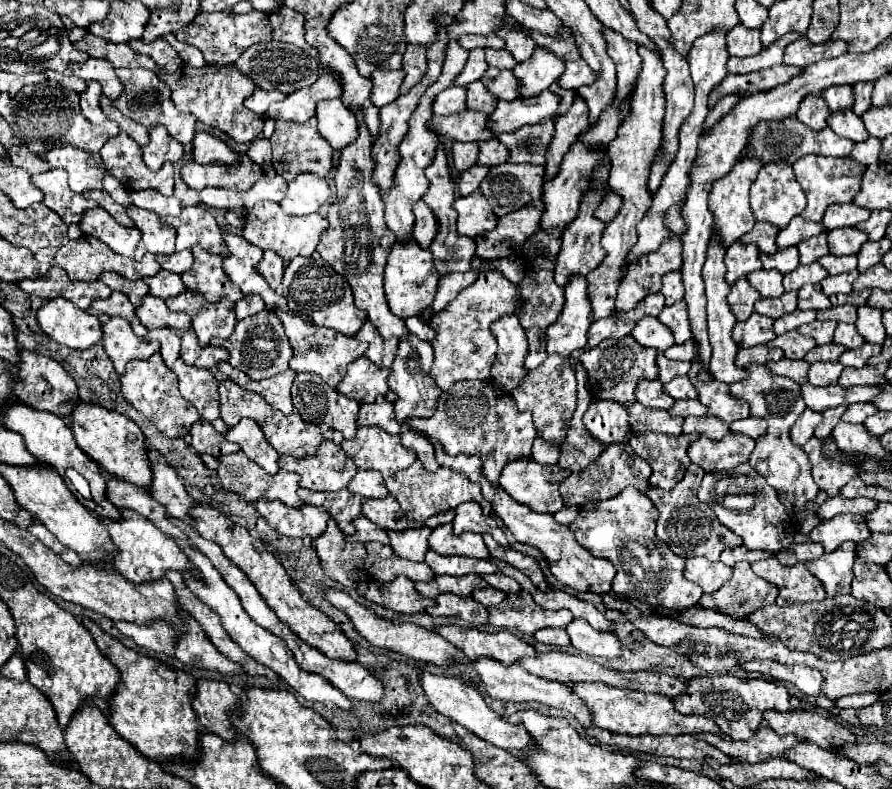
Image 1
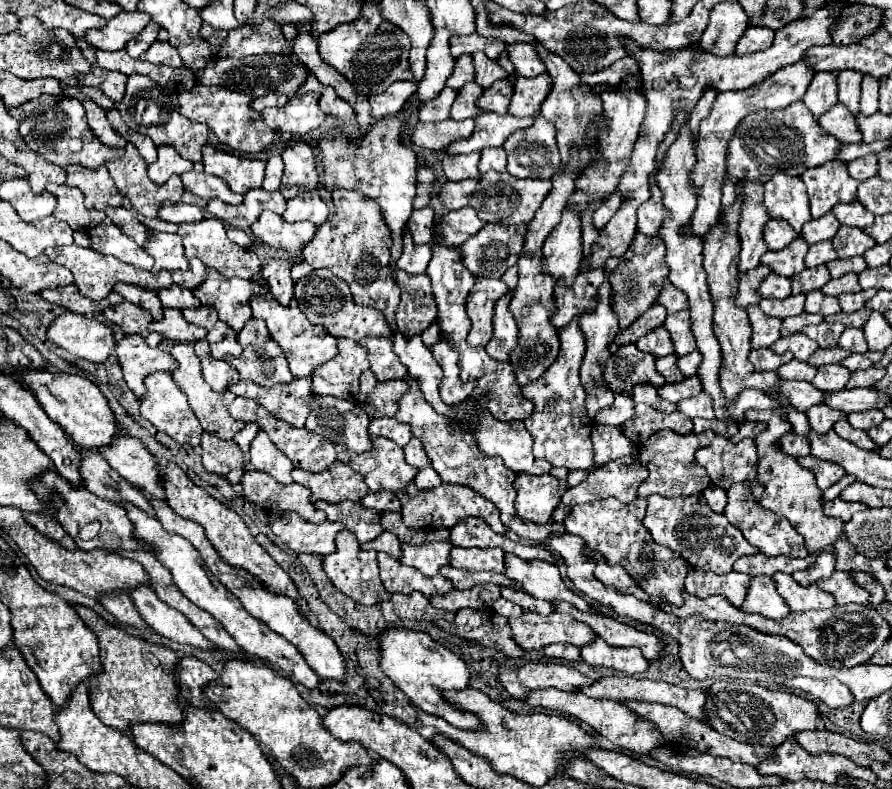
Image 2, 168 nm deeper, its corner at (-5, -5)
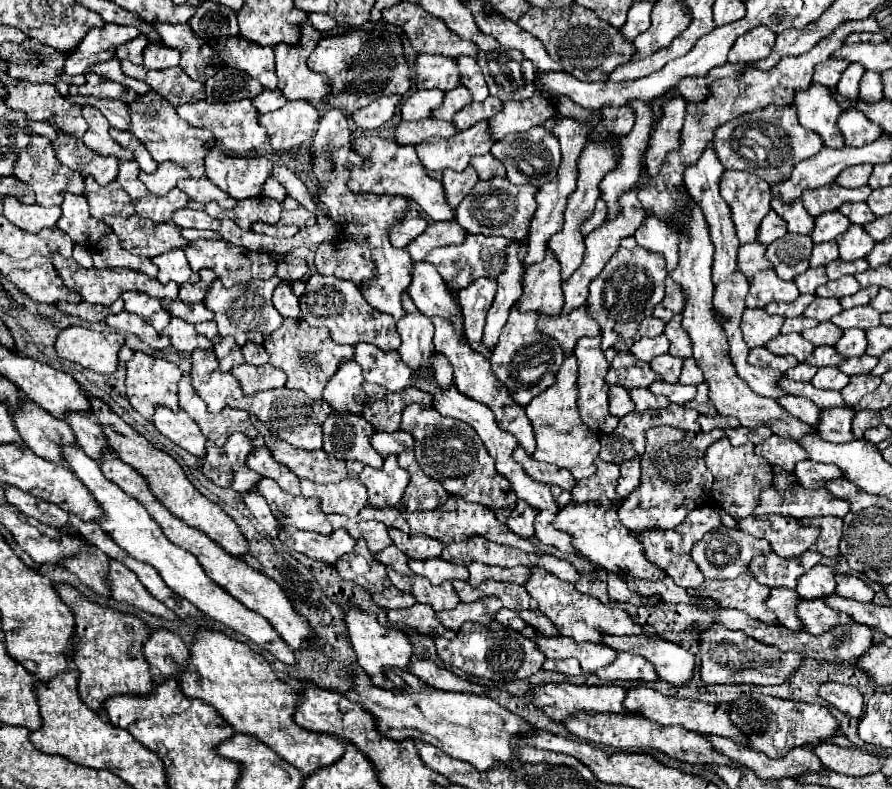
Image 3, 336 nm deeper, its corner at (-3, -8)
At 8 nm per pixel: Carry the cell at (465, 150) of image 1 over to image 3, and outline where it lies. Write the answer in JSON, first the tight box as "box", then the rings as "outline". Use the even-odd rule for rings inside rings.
{"box":[442,166,478,208],"outline":[[[468,166],[464,172],[446,170],[444,178],[442,178],[442,186],[446,192],[448,206],[456,208],[464,200],[464,196],[468,196],[468,192],[474,188],[476,182],[478,182],[478,176],[472,166]]]}

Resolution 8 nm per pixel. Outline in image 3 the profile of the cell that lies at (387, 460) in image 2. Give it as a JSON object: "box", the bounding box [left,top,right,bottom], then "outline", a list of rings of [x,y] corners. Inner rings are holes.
{"box":[358,456,410,508],"outline":[[[388,456],[384,460],[384,468],[376,470],[370,466],[364,466],[358,478],[366,490],[368,490],[368,504],[374,508],[398,508],[400,498],[406,490],[406,484],[410,482],[410,474],[398,466],[394,456]]]}

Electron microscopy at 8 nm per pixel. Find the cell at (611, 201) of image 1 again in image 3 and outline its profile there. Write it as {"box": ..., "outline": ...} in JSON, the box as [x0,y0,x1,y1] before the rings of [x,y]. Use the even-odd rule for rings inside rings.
{"box":[580,200,606,236],"outline":[[[598,200],[596,202],[596,208],[594,208],[594,214],[580,226],[580,232],[584,234],[584,236],[588,236],[592,230],[596,230],[602,222],[606,220],[606,204],[604,204],[604,200]]]}

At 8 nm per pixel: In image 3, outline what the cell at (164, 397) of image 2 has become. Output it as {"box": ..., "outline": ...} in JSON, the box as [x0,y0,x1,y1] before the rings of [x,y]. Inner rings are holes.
{"box":[154,408,206,456],"outline":[[[158,408],[154,414],[154,426],[170,438],[180,448],[188,450],[194,456],[206,456],[206,438],[200,432],[198,424],[186,416],[186,412],[172,412],[170,408]]]}

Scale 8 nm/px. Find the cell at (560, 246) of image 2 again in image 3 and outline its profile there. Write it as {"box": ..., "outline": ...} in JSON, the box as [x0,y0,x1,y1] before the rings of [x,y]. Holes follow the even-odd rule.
{"box":[516,254,562,316],"outline":[[[546,254],[540,264],[526,268],[522,276],[522,296],[516,302],[520,312],[536,310],[546,316],[556,316],[562,310],[562,288],[558,276],[558,260]]]}

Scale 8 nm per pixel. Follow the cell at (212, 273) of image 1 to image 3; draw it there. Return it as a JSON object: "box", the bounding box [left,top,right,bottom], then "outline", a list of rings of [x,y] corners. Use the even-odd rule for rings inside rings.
{"box":[204,278,282,346],"outline":[[[270,278],[270,280],[254,280],[254,282],[246,282],[246,284],[236,284],[232,288],[222,286],[220,280],[214,282],[212,290],[208,292],[204,304],[208,310],[214,312],[214,320],[218,324],[218,332],[220,336],[232,336],[236,340],[238,346],[244,346],[246,342],[254,342],[254,344],[262,344],[262,340],[266,340],[264,336],[270,336],[274,330],[278,330],[278,326],[282,324],[282,316],[278,316],[278,310],[272,306],[272,292],[278,286],[278,278]],[[246,294],[246,308],[234,308],[236,300],[242,298]]]}

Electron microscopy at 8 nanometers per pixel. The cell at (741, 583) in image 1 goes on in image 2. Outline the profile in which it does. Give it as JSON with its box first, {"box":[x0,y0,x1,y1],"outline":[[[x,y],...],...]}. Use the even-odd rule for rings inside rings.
{"box":[740,575,790,619],"outline":[[[768,575],[750,579],[748,593],[740,609],[746,613],[760,613],[770,619],[780,619],[790,613],[788,605],[784,603],[782,595],[776,591],[774,581]]]}

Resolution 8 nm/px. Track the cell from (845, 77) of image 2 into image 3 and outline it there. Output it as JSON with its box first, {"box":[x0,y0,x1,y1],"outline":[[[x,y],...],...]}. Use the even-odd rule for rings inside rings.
{"box":[836,62,864,100],"outline":[[[852,62],[852,64],[844,70],[844,74],[842,74],[842,78],[840,78],[838,86],[836,86],[838,92],[842,92],[842,96],[850,96],[850,100],[854,100],[854,96],[858,96],[858,86],[860,86],[862,74],[864,74],[862,64]]]}

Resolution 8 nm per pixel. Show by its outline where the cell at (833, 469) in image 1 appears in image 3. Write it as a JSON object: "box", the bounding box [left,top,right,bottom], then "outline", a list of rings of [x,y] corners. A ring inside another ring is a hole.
{"box":[794,460,840,488],"outline":[[[812,460],[798,462],[794,468],[794,474],[796,474],[798,484],[802,484],[804,488],[822,488],[826,480],[834,480],[840,476],[834,464],[822,464],[822,462],[812,462]]]}

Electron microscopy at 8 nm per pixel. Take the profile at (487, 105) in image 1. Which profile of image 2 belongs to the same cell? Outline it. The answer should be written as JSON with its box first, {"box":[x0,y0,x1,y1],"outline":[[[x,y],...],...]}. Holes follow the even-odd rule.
{"box":[452,83,484,121],"outline":[[[478,83],[464,85],[464,89],[458,91],[456,105],[452,107],[452,119],[460,121],[460,119],[468,119],[468,117],[474,119],[474,117],[482,115],[484,111],[476,105],[480,99],[480,93],[482,93],[482,87]]]}

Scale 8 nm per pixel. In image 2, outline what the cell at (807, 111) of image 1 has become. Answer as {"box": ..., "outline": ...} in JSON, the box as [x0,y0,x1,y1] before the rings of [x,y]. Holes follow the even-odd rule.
{"box":[802,71,838,119],"outline":[[[832,71],[816,73],[814,79],[810,81],[802,101],[812,111],[814,119],[820,119],[830,107],[834,107],[838,103],[838,97],[836,97],[836,73],[832,73]]]}

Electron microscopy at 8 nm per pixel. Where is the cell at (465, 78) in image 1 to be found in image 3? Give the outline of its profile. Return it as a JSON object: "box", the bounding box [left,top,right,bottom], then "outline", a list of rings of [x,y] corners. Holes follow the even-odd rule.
{"box":[416,54,460,92],"outline":[[[418,54],[416,56],[416,86],[422,88],[438,88],[442,92],[454,90],[460,86],[456,60],[438,54]]]}

